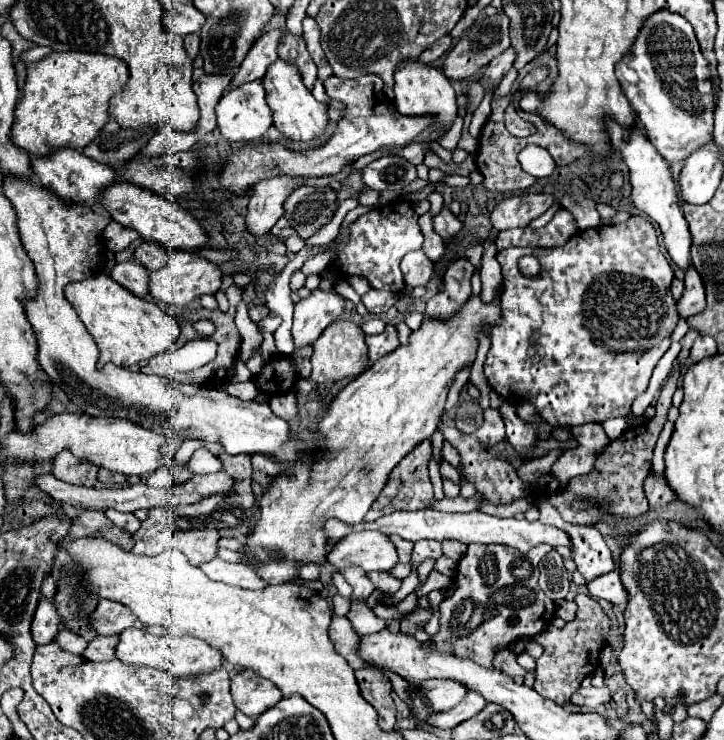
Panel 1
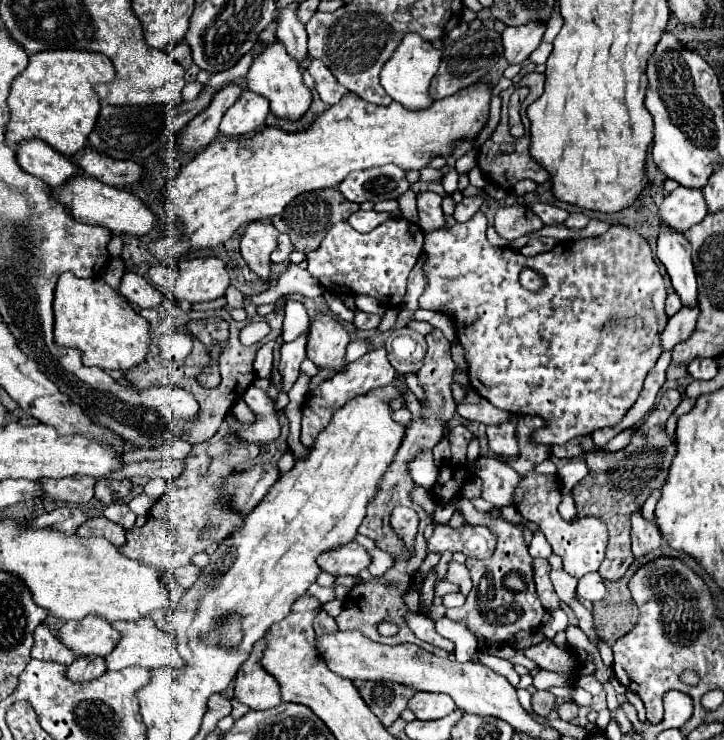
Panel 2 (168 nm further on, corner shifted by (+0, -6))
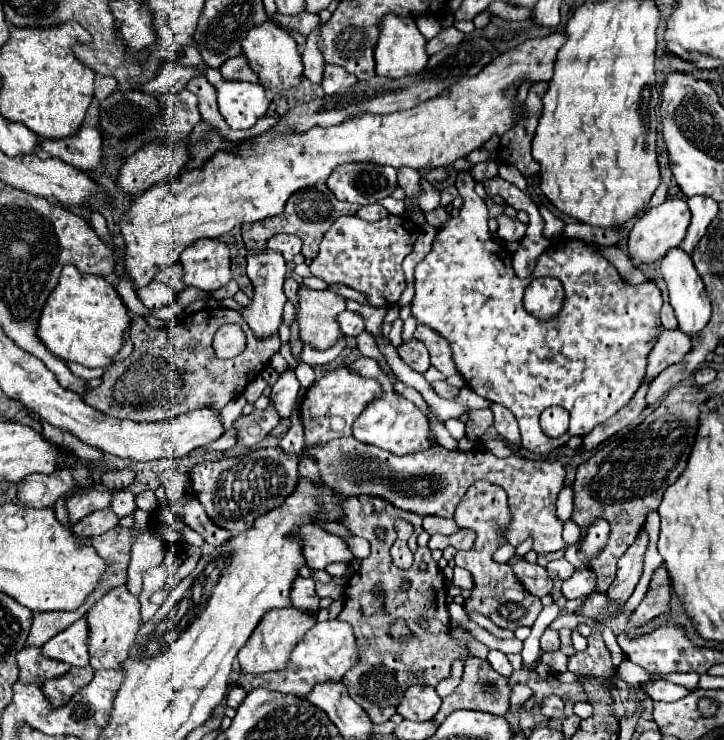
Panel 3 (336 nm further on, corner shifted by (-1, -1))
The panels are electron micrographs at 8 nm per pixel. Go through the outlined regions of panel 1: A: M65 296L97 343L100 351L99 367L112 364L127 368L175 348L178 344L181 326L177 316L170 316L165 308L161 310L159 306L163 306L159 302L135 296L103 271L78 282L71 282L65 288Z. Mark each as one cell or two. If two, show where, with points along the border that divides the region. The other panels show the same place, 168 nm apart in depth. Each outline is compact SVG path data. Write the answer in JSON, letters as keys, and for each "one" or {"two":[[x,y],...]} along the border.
{"A":"one"}

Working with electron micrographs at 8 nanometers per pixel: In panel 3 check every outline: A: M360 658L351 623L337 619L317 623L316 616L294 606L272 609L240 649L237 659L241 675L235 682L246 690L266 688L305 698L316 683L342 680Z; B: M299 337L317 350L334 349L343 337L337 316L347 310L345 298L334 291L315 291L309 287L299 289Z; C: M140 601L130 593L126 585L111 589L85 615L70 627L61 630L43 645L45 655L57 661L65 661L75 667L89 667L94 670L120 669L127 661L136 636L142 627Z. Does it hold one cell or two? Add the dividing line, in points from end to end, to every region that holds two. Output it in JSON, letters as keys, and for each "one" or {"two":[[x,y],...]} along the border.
{"A":{"two":[[316,623],[299,639],[291,651],[283,671],[270,671],[264,675],[241,673]]},"B":"one","C":{"two":[[84,618],[88,623],[90,665]]}}

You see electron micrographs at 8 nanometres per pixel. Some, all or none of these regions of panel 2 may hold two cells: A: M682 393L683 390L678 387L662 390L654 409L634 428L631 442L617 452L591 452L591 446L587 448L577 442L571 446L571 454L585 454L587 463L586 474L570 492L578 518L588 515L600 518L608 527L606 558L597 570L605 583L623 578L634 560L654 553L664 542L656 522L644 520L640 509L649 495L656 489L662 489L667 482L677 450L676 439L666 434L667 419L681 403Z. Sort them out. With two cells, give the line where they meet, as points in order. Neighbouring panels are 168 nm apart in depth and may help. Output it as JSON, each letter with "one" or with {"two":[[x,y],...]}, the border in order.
{"A":{"two":[[639,511],[636,511],[629,519],[630,550],[634,559]]}}

